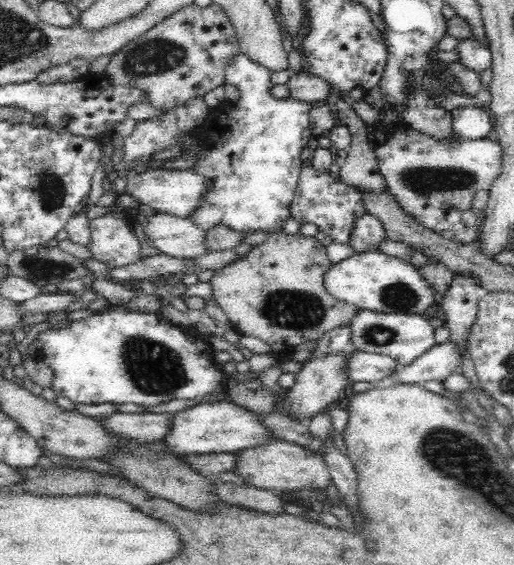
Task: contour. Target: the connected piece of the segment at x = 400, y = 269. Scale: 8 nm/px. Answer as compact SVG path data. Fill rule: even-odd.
M376 251L353 253L340 263L332 264L322 281L330 297L354 305L360 310L388 314L422 314L432 303L432 290L422 275L416 273L410 264Z

